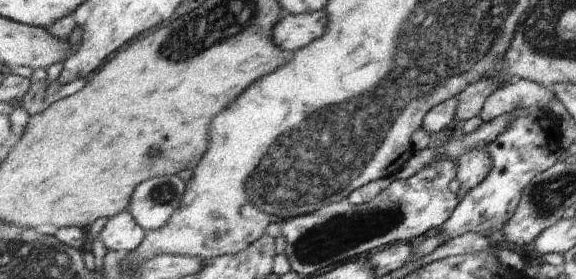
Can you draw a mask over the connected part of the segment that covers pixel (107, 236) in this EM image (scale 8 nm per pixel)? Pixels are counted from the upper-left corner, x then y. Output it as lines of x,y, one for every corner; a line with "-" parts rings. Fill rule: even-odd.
125,210
107,221
100,235
107,249
119,254
130,253
143,243
146,229

